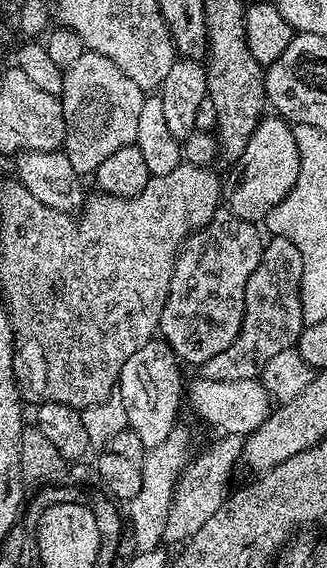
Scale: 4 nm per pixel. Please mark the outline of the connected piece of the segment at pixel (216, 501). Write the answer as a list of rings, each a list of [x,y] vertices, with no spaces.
[[[221,435],[217,437],[204,453],[197,453],[185,467],[174,488],[172,505],[166,516],[166,526],[162,537],[165,545],[175,546],[185,543],[208,522],[226,501],[230,490],[228,482],[234,466],[241,459],[245,439],[240,435]]]

